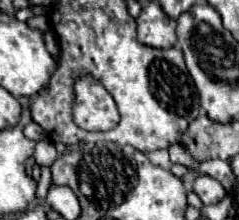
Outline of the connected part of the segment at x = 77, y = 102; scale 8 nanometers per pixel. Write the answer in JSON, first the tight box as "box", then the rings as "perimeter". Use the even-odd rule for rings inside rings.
{"box":[73,74,119,130],"perimeter":[[[83,74],[75,80],[73,100],[73,122],[83,130],[113,130],[119,124],[119,110],[107,88],[93,78]]]}

